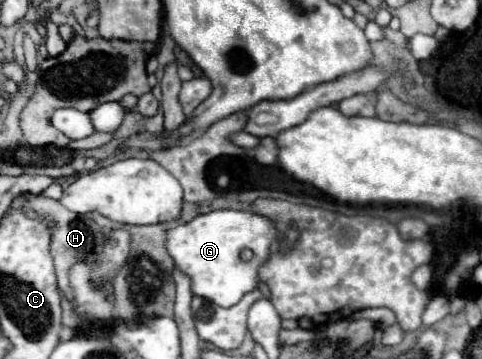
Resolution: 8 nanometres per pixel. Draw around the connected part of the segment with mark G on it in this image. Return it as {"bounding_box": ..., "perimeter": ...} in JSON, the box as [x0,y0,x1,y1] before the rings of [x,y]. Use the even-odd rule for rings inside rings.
{"bounding_box":[166,211,298,307],"perimeter":[[[210,211],[198,215],[188,223],[180,223],[166,233],[166,253],[174,259],[174,265],[190,277],[192,293],[212,301],[218,307],[236,305],[248,291],[258,287],[258,267],[268,259],[272,241],[280,239],[282,251],[290,249],[298,239],[298,231],[290,229],[280,233],[272,221],[252,211]],[[252,249],[254,259],[242,261],[240,251]]]}

